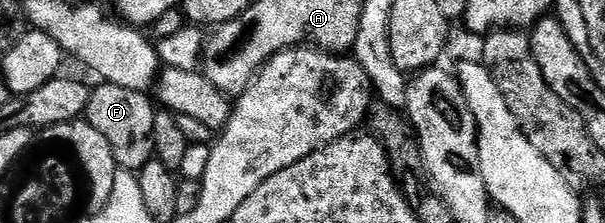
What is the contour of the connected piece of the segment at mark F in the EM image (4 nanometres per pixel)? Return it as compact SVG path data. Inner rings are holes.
M98 82L96 86L90 90L84 118L91 125L95 125L95 129L99 129L103 137L107 137L111 144L111 153L115 153L115 161L120 170L134 173L141 171L155 159L153 134L157 111L153 107L154 100L149 100L150 96L144 91L123 89L123 85Z

